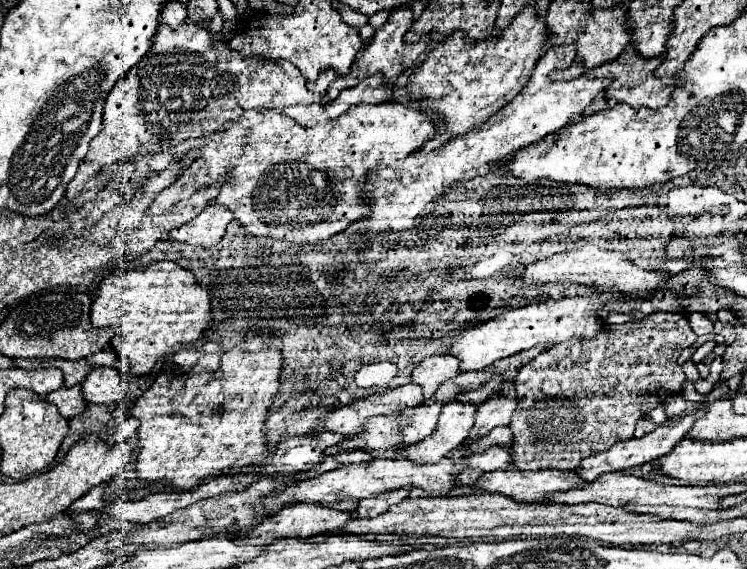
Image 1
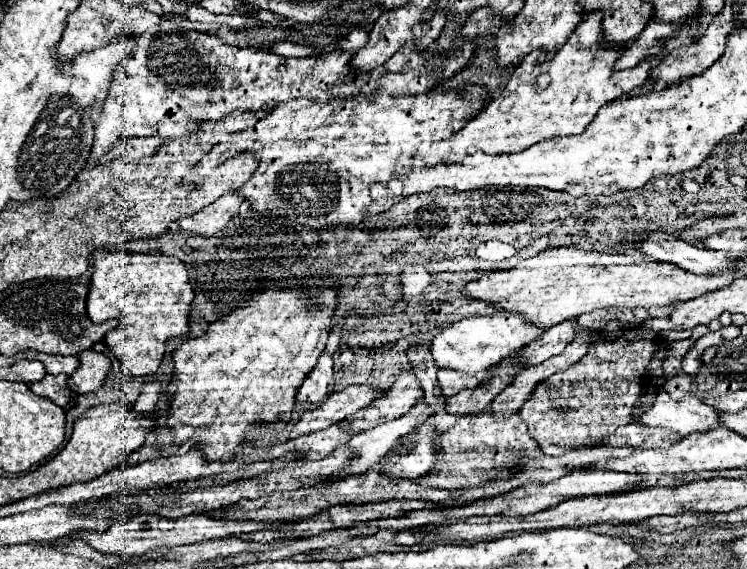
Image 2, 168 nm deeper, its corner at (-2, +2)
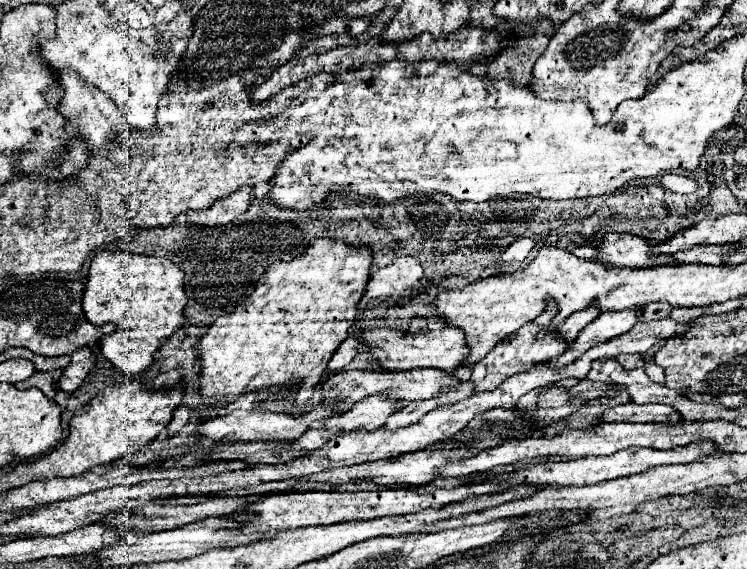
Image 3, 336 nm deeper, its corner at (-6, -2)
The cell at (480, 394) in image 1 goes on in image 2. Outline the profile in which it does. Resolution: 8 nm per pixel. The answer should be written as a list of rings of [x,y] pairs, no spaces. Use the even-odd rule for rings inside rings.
[[[440,370],[438,372],[438,384],[442,386],[442,394],[444,396],[452,396],[464,388],[476,388],[480,386],[480,382],[468,382],[468,380],[462,380],[462,374],[460,372],[452,372],[452,370]]]

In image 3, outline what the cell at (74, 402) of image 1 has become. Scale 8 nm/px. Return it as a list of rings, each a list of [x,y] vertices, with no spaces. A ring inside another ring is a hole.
[[[52,370],[52,372],[34,372],[30,378],[22,380],[22,382],[16,382],[22,390],[24,388],[40,388],[48,398],[54,398],[56,394],[56,382],[60,378],[60,370]]]

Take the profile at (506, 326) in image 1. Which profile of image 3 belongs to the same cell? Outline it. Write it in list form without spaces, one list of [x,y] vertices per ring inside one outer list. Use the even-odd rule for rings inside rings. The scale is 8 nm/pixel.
[[[394,328],[364,330],[360,342],[368,348],[372,358],[384,370],[414,370],[414,368],[438,368],[444,372],[454,372],[468,356],[468,346],[464,342],[464,332],[460,328],[444,328],[440,332],[398,332]]]

